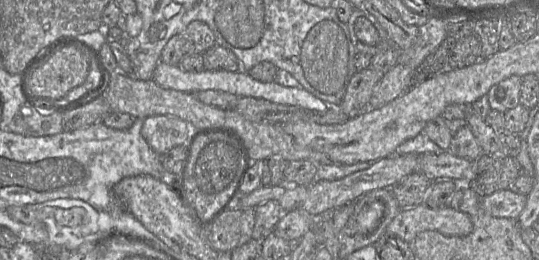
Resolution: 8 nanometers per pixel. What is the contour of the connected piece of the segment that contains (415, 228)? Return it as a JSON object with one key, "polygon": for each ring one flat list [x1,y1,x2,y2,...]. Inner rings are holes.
{"polygon":[[423,203,415,207,401,209,389,224,385,234,396,236,403,241,412,244,416,236,424,231,437,231,446,236,464,237,473,230,470,217,461,211,450,207,430,208]]}

